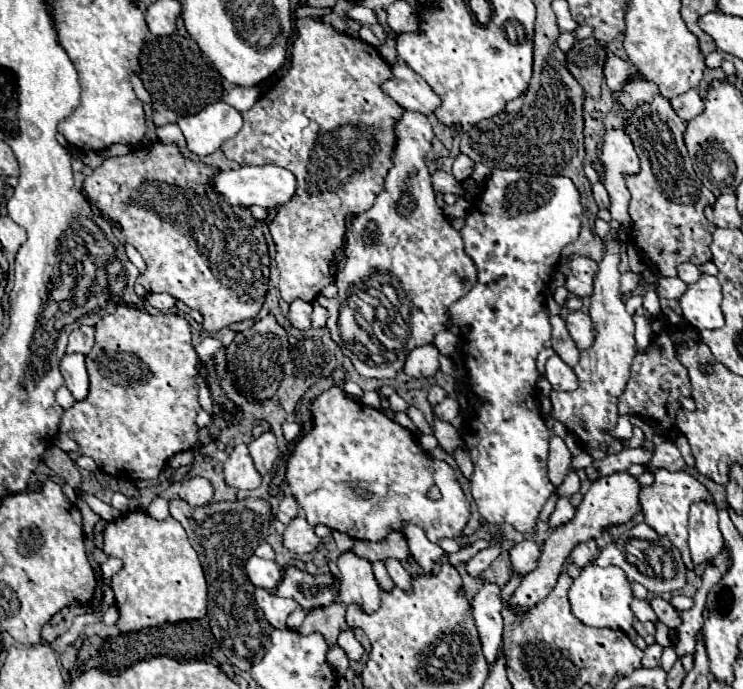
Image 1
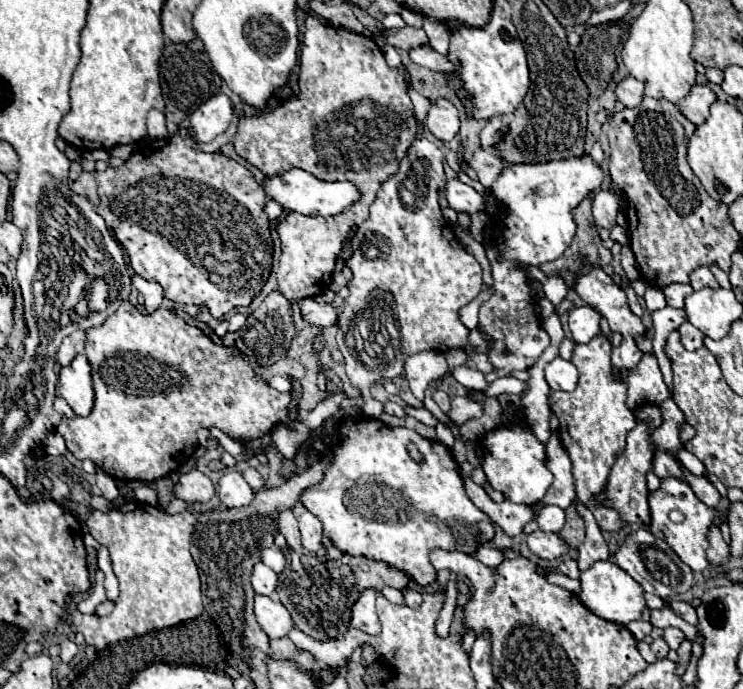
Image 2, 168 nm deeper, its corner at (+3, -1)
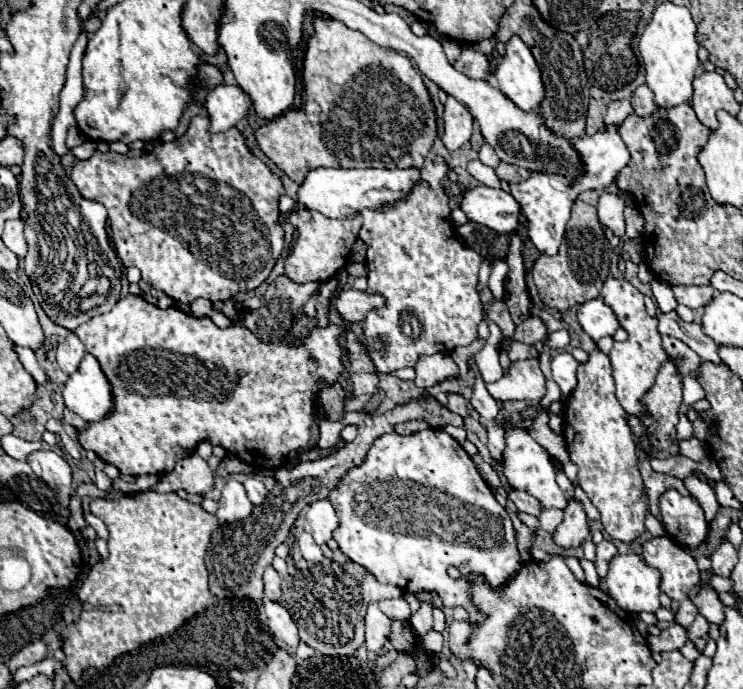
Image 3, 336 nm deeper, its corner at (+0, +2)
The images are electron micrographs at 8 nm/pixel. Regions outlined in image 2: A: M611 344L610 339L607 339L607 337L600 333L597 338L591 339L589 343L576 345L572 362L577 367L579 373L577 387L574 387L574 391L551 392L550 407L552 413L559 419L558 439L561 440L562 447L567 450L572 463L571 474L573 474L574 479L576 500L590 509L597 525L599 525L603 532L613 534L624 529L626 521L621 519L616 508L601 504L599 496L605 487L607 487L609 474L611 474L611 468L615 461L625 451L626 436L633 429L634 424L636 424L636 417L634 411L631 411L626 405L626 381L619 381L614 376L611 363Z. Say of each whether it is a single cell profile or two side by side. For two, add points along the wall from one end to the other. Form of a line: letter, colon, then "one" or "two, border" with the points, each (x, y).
A: one

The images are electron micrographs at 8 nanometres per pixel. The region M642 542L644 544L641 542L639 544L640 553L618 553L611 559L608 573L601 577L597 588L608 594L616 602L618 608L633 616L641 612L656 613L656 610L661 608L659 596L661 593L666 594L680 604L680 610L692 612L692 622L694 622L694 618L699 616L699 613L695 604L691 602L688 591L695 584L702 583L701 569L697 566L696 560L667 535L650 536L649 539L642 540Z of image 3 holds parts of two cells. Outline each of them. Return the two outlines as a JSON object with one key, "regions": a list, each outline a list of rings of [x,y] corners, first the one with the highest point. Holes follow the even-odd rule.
{"regions":[[[[656,536],[649,537],[647,540],[642,540],[644,544],[639,544],[640,553],[642,560],[646,565],[656,568],[660,573],[660,591],[663,594],[666,594],[669,598],[674,599],[677,603],[680,604],[680,610],[684,612],[692,612],[692,622],[694,618],[699,616],[698,610],[696,609],[695,604],[691,602],[691,598],[688,596],[688,591],[690,588],[693,588],[695,584],[702,583],[700,579],[699,566],[697,566],[696,560],[686,552],[685,549],[674,543],[673,540],[668,538],[668,536]]],[[[639,553],[616,554],[609,564],[608,573],[601,577],[599,590],[608,594],[618,608],[630,615],[637,616],[641,612],[656,613],[661,608],[659,602],[660,573],[656,568],[646,565]]]]}

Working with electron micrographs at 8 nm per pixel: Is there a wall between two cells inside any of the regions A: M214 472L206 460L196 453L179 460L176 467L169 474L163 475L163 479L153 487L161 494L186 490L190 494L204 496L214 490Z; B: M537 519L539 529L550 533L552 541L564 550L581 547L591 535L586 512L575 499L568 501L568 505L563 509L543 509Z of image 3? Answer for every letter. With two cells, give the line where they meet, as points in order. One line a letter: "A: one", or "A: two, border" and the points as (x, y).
A: one
B: two, border (563, 509), (563, 519), (551, 535)

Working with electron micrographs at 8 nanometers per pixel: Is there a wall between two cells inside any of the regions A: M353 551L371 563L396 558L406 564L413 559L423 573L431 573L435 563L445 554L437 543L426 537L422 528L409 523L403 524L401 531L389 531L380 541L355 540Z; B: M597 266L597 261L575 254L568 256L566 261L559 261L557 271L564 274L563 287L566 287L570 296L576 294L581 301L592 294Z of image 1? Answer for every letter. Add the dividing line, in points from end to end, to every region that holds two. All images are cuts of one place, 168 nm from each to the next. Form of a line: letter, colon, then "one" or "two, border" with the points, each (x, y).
A: two, border (401, 531), (407, 545), (413, 558)
B: one

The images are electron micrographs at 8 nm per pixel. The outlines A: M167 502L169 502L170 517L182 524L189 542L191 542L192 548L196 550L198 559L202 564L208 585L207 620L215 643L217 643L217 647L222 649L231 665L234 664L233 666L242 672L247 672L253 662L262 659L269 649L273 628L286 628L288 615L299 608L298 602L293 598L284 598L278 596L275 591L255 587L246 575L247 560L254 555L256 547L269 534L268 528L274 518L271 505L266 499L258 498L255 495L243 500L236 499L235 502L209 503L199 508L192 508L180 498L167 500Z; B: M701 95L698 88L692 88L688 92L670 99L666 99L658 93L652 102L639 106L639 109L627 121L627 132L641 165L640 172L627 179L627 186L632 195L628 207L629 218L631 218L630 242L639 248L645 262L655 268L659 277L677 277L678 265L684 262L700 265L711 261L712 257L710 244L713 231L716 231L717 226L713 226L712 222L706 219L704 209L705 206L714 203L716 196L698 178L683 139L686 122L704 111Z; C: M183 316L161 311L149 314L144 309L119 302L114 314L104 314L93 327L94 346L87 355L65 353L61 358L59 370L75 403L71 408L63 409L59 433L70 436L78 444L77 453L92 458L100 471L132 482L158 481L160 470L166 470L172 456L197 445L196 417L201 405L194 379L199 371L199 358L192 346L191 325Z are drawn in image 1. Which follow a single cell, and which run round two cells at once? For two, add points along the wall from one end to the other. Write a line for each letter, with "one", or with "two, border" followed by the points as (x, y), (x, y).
A: two, border (255, 587), (253, 598), (267, 621), (273, 627)
B: two, border (669, 99), (669, 105), (673, 111), (685, 122)
C: two, border (85, 355), (84, 365), (88, 376), (88, 389), (82, 399), (75, 401)

